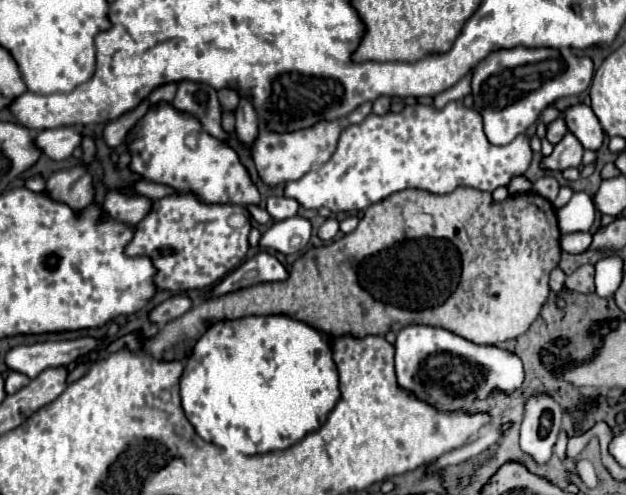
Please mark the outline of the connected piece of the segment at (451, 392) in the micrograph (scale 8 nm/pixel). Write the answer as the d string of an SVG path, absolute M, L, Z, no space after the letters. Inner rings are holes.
M406 326L398 332L394 348L398 386L444 414L464 412L470 402L486 400L496 390L510 396L524 382L524 366L518 354L490 344L474 344L444 328Z

